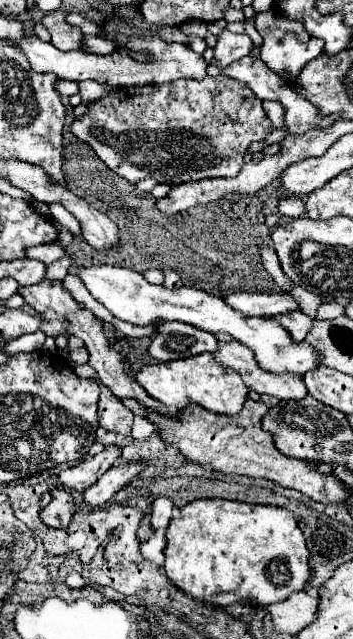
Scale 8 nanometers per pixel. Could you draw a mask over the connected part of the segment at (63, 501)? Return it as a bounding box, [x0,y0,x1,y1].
[41,488,73,528]

